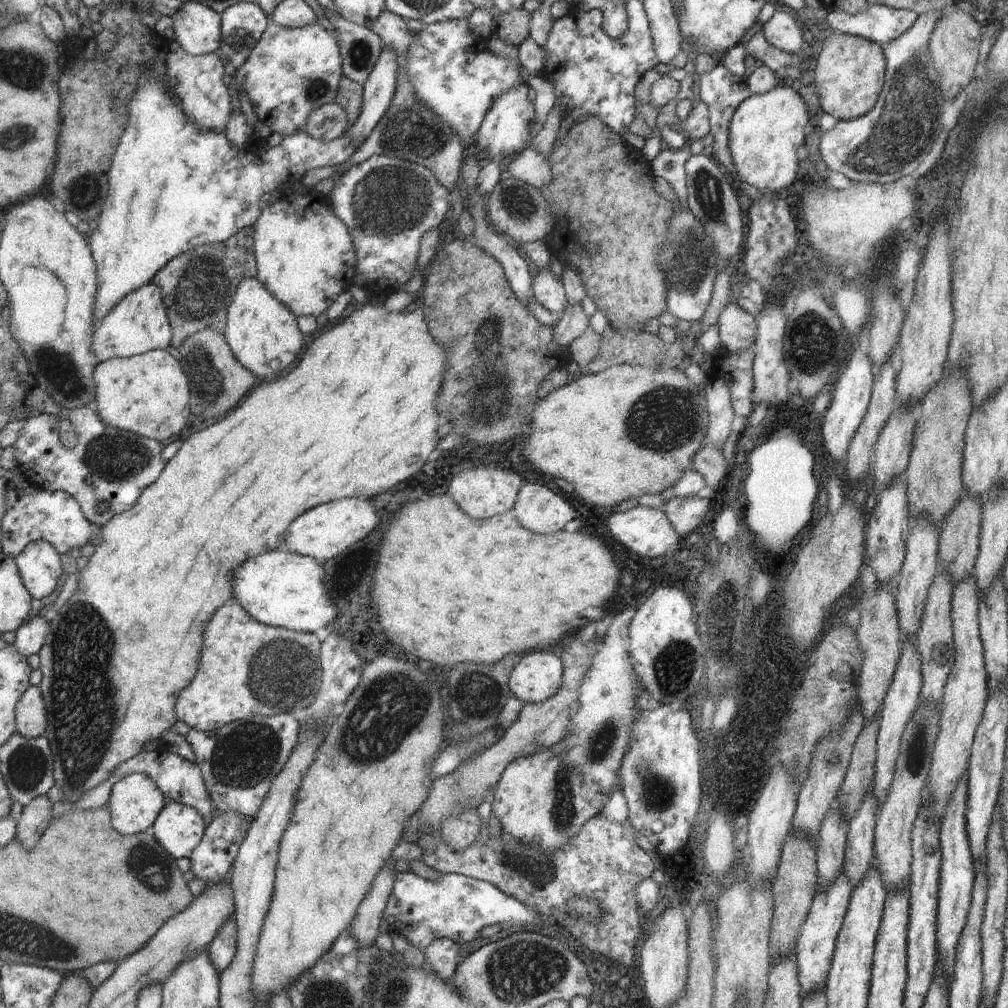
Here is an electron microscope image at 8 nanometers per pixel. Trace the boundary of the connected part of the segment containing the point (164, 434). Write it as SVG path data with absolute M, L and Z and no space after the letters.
M157 349L131 358L117 357L100 362L94 370L94 383L96 398L92 405L98 418L112 428L129 431L161 444L176 434L180 435L182 429L193 421L189 403L191 391L188 378L184 375L180 362L165 349Z

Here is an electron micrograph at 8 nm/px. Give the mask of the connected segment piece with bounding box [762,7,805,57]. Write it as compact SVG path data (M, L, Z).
M777 9L774 16L764 24L764 39L772 46L784 50L793 56L802 50L805 37L797 24L796 18Z

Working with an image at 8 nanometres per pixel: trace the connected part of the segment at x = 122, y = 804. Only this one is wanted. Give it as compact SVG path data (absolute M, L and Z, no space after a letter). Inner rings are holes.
M139 773L122 778L120 782L114 784L108 803L111 811L112 827L116 832L125 836L149 832L160 812L166 806L165 800L164 794L160 792L160 788L154 784L152 778Z

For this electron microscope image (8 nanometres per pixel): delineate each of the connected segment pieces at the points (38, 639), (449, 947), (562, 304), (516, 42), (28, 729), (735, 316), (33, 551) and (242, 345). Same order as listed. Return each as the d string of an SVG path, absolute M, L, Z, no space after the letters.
M37 615L17 629L13 646L24 658L39 654L44 645L46 634L48 634L48 628L50 628L49 622L49 616Z
M434 940L423 950L425 962L438 978L451 981L457 966L464 960L459 954L460 947L454 940Z
M550 269L538 271L531 278L532 292L537 303L558 316L564 312L567 304L566 294L553 272Z
M524 8L511 9L506 14L495 11L494 16L492 27L496 38L505 40L508 44L517 47L530 38L532 14Z
M29 686L15 709L17 734L24 738L39 738L46 731L48 718L40 688Z
M733 300L720 314L718 332L721 349L727 352L751 349L755 345L757 322L750 312L745 312Z
M44 540L33 541L15 557L20 579L32 599L50 596L63 574L60 554Z
M242 278L228 308L225 324L226 341L234 358L256 377L275 379L288 368L304 346L297 317L264 287L257 278Z

